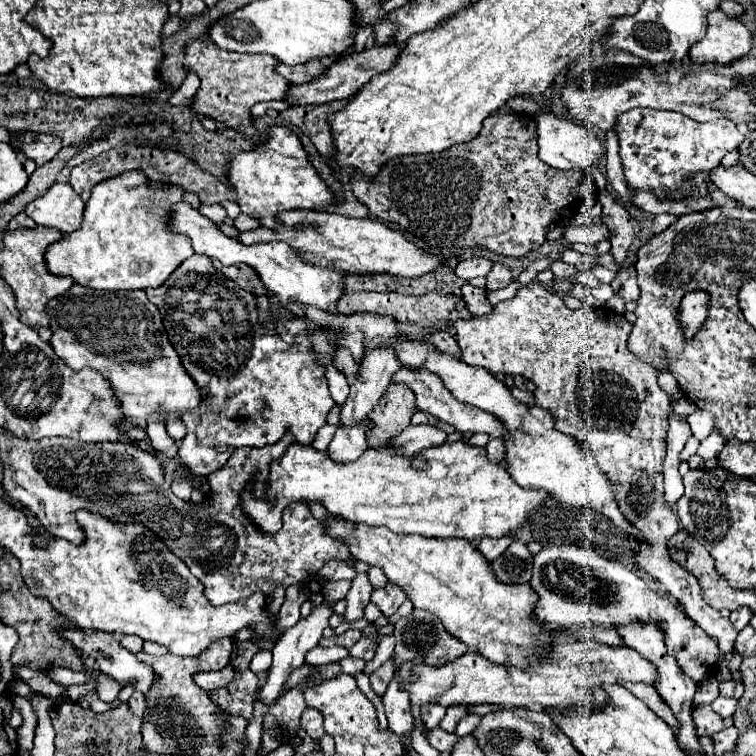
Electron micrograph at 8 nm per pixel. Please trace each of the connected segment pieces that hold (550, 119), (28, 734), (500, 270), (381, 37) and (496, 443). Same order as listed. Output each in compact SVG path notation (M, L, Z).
M539 113L535 119L537 119L537 135L539 135L539 159L549 167L555 167L559 171L581 169L585 173L591 173L591 169L601 161L605 147L591 133L589 127L579 125L577 121L571 119L557 117L553 113Z
M15 697L15 705L23 715L23 725L17 729L17 743L19 743L19 747L29 751L33 747L33 737L35 737L35 727L37 727L35 711L33 711L31 703L23 697Z
M495 263L495 267L491 269L491 273L487 275L487 291L497 291L497 289L503 289L511 283L511 269L501 265L501 263Z
M389 21L375 23L375 41L377 41L377 45L387 43L393 33L395 33L395 23L389 23Z
M489 439L487 443L487 455L491 461L499 463L503 459L503 453L505 453L505 445L501 443L501 439Z

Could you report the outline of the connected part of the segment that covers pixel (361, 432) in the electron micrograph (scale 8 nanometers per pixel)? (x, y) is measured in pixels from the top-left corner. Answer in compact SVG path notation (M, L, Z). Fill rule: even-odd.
M367 419L353 427L339 427L327 449L329 457L337 463L357 461L363 455L363 451L369 449L369 443L367 443L369 429L371 429L371 425Z

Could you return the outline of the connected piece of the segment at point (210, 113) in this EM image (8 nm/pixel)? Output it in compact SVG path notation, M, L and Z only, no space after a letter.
M195 39L195 41L187 43L187 47L185 47L185 69L189 73L195 73L201 79L201 87L191 101L191 111L199 117L211 117L217 123L223 123L227 129L235 129L235 131L241 131L245 135L257 135L257 131L253 127L253 117L249 113L251 105L255 105L257 101L283 99L285 93L287 93L289 83L287 83L287 79L283 79L275 71L277 63L279 61L271 55L247 55L247 53L223 51L223 49L215 47L215 43L209 43L207 39Z

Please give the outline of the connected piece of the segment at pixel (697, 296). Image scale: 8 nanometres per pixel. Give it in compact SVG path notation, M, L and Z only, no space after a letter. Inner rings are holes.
M705 291L687 293L681 299L677 315L679 315L679 325L681 325L685 339L691 339L701 329L705 317L707 317L707 299L709 299L709 295Z

